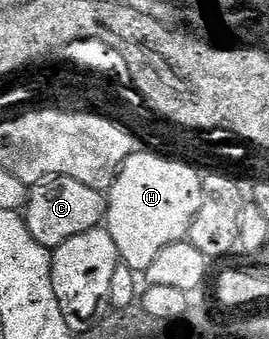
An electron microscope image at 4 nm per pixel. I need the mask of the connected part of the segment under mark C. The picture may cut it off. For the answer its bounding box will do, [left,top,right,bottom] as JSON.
[24,177,107,252]

